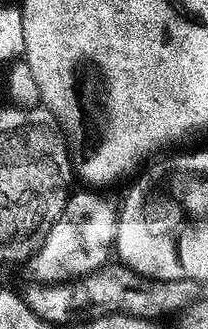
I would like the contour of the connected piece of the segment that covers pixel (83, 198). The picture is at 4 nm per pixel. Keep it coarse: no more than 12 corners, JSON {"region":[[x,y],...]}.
{"region":[[76,190],[26,262],[39,285],[96,274],[118,204]]}

